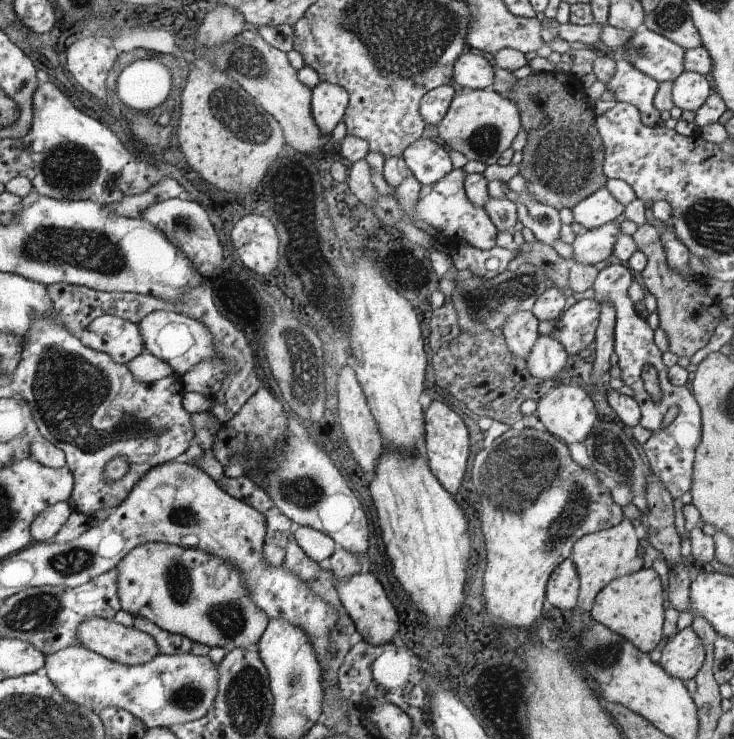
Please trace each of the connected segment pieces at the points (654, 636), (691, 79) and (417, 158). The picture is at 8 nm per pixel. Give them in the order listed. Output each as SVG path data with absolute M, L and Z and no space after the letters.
M652 567L616 578L599 594L591 613L593 620L630 640L640 651L650 653L658 649L664 624L664 598L660 578Z
M685 71L673 82L671 98L673 104L682 111L698 111L707 103L713 93L706 76Z
M420 138L410 144L402 157L407 168L422 186L440 182L440 178L444 178L453 170L447 151L428 138Z

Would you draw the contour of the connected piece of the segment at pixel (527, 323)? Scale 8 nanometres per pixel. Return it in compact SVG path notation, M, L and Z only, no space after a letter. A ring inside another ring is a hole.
M531 311L514 312L503 326L503 334L514 359L525 361L539 338L539 321Z

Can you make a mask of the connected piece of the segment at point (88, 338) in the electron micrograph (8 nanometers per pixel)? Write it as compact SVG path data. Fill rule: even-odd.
M115 315L96 318L78 334L78 338L87 347L104 352L124 365L145 350L139 326Z

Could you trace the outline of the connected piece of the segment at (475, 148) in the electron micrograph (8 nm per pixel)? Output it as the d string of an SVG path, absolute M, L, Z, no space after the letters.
M492 88L467 90L453 98L446 116L438 124L440 138L469 161L479 161L487 166L496 164L520 132L521 113L516 106Z

